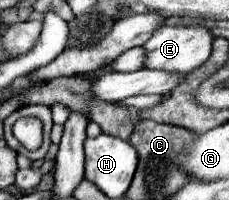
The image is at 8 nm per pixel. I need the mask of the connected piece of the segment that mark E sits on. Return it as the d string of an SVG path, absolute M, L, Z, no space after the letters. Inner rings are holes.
M190 25L190 27L158 27L154 35L142 45L146 51L144 57L144 67L146 69L158 69L158 71L168 71L168 73L180 73L186 75L200 67L210 51L212 51L212 35L208 29L200 25Z

